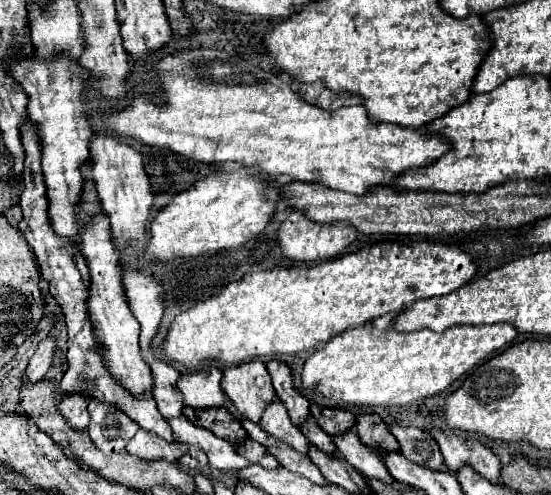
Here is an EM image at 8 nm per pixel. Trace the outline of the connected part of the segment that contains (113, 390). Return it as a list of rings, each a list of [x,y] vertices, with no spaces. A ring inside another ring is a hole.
[[[26,120],[26,126],[22,126],[22,144],[26,150],[26,160],[24,160],[24,192],[20,196],[20,208],[22,208],[22,220],[20,220],[20,230],[26,238],[26,242],[32,246],[36,260],[40,264],[42,276],[48,280],[50,284],[50,294],[56,298],[56,302],[62,308],[64,320],[66,320],[66,328],[68,328],[68,370],[60,382],[60,392],[62,394],[72,394],[72,392],[84,392],[88,396],[98,398],[100,402],[110,402],[114,406],[118,406],[118,410],[124,410],[124,414],[128,414],[140,428],[158,434],[160,438],[168,440],[170,444],[176,444],[174,434],[170,430],[168,420],[160,414],[152,394],[146,394],[142,398],[134,398],[130,396],[116,380],[112,380],[110,372],[106,372],[106,368],[100,362],[100,354],[98,354],[98,344],[92,336],[92,326],[86,314],[86,294],[88,294],[88,272],[82,272],[82,266],[86,266],[84,258],[78,256],[78,250],[74,248],[74,244],[66,238],[58,238],[50,226],[48,220],[48,200],[46,200],[46,186],[44,186],[44,178],[42,178],[42,170],[40,170],[40,142],[38,142],[38,134],[36,128]]]

